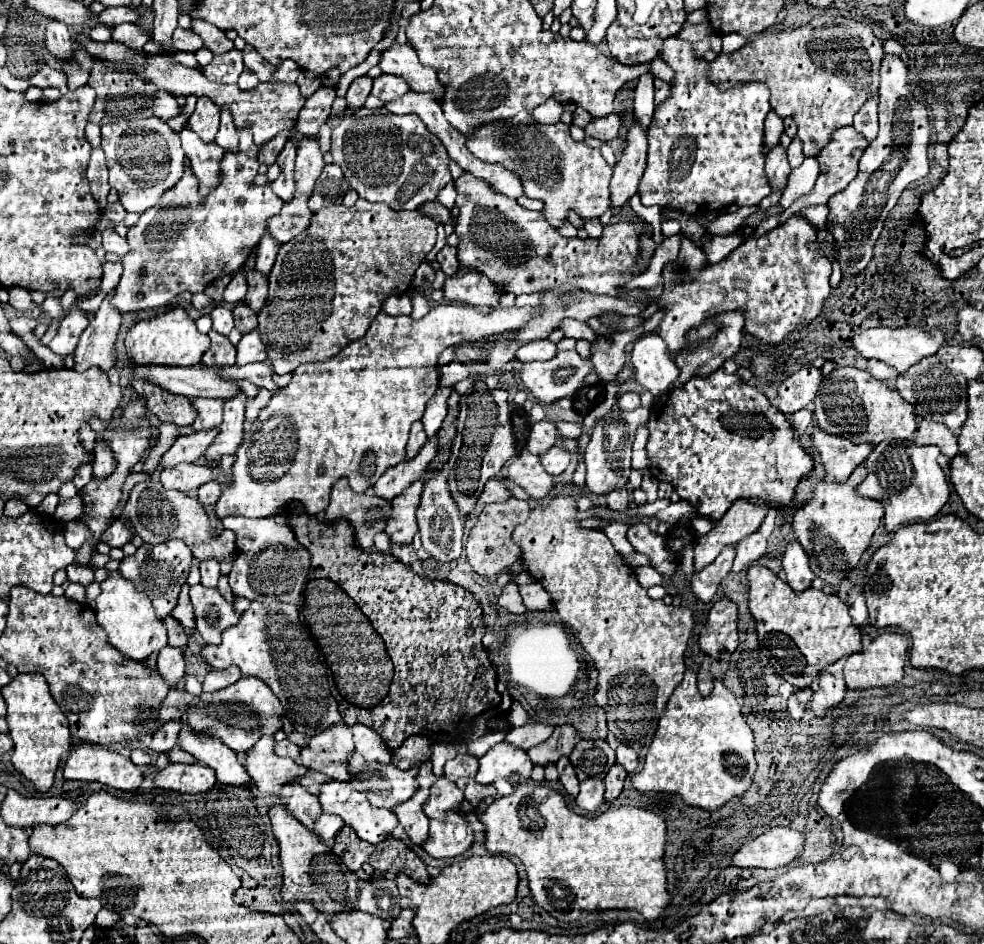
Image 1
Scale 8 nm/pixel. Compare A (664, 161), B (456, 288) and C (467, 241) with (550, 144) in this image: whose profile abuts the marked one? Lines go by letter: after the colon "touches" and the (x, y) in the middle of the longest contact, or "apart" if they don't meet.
A: apart
B: apart
C: touches (547, 221)

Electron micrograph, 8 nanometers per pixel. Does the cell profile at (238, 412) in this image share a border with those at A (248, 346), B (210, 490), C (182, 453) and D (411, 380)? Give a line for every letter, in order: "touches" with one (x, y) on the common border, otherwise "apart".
A: apart
B: apart
C: touches (211, 443)
D: touches (243, 436)

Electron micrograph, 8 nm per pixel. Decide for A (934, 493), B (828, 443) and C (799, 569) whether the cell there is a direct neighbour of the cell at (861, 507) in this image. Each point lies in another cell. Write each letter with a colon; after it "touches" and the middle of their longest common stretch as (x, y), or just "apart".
A: touches (868, 496)
B: touches (848, 476)
C: touches (806, 555)

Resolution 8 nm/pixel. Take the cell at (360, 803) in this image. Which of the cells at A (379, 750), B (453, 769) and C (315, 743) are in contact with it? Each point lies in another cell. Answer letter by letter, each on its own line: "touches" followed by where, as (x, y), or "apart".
A: apart
B: apart
C: touches (338, 779)

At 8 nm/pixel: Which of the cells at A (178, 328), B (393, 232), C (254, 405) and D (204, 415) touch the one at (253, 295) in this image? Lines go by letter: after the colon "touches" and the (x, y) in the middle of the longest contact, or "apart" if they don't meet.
A: apart
B: touches (267, 293)
C: apart
D: apart

